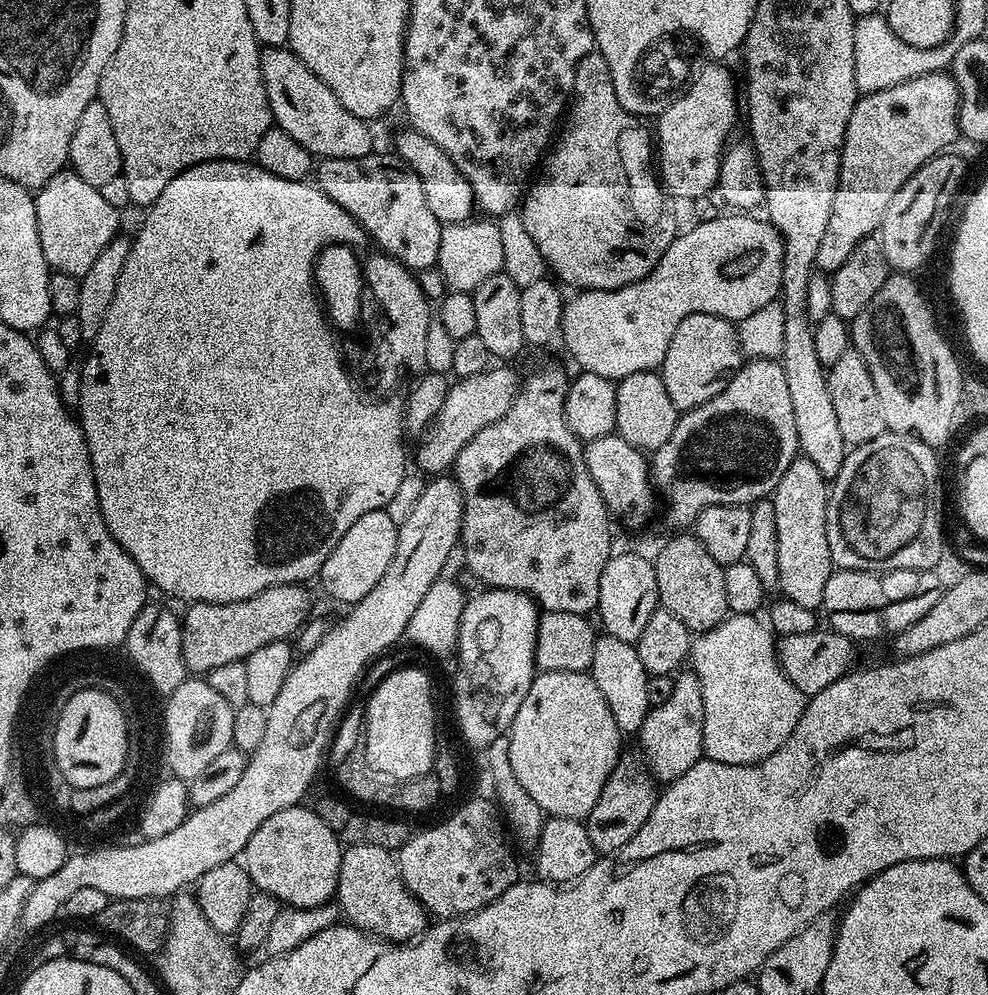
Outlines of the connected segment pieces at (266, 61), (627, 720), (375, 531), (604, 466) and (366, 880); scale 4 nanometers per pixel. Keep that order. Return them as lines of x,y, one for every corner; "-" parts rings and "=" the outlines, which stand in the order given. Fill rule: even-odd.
265,47
260,54
260,73
275,127
302,142
316,158
362,158
374,151
372,132
292,53
291,47
=
607,634
597,635
590,675
598,690
602,690
602,698
606,698
606,706
610,706
610,714
614,714
614,722
621,733
639,733
652,703
646,694
648,671
646,666
642,666
642,658
638,658
635,644
622,642
622,638
614,638
=
372,508
370,514
362,514
346,534
330,550
326,562
321,566
318,573
318,581
324,587
324,592
328,596
333,596
338,603
343,606
357,604
374,586
378,586
382,574
386,574
386,569
390,562
394,562
394,554
398,546
398,520
391,516
391,511
383,508
=
603,436
587,441
584,461
590,470
590,478
594,478
598,486
604,504
617,521
625,520
632,527
640,528
651,518
655,508
657,511
658,496
654,491
650,460
641,449
630,446
630,442
626,442
621,436
=
349,844
341,851
334,900
347,923
377,941
403,944
421,936
430,924
429,913
404,885
397,857
382,846

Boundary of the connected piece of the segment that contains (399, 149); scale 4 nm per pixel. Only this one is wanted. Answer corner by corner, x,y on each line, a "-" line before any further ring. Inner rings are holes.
415,130
407,131
397,134
394,152
411,172
418,174
418,178
422,182
422,191
426,194
426,202
430,205
434,218
438,218
441,226
473,219
474,213
477,211
474,190
470,186
470,182
466,182
462,170
458,170
458,166
454,166
452,159
444,153
442,148
434,142
430,142
430,138
426,138

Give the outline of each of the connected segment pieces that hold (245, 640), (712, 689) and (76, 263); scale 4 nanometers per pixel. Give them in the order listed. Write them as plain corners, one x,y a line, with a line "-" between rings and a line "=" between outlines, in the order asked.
283,584
270,586
238,602
189,603
188,613
183,613
180,626
184,665
189,673
206,674
214,670
214,666
222,666
225,662
244,661
247,656
254,654
254,650
270,642
295,637
313,615
312,600
304,588
307,587
300,584
=
727,615
724,621
717,628
711,628
708,632
699,633
692,641
692,651
690,653
690,668
698,678
698,682
702,686
702,706
704,707
704,756
714,762
726,762
727,764
757,764
760,760
765,760
770,754
774,754
774,750
778,750
778,746
782,746
782,742
786,742
786,738
790,738
790,734
794,730
794,726
798,726
798,718
802,718
806,698
796,689
794,682
790,682
790,678
786,678
786,674
780,668
780,659
776,656
777,641
774,639
774,632
767,623
756,616
734,616
=
65,170
54,174
50,182
46,182
35,193
36,213
38,214
38,238
42,242
42,254
46,254
46,262
52,272
65,272
71,276
81,278
97,261
98,254
106,249
106,246
121,231
121,213
114,206
110,206
102,199
98,188
90,186
90,182
82,182
78,174
71,170

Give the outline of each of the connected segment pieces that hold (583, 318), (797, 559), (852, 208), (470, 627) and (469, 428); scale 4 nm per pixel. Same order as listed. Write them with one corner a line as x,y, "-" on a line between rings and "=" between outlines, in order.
756,214
728,215
732,216
716,216
694,225
689,232
681,231
644,280
614,290
580,290
573,300
571,297
565,303
559,339
564,340
564,348
572,355
577,369
613,382
630,374
659,369
682,318
690,318
690,314
714,314
723,320
739,322
780,296
784,257
780,231
767,219
759,220
=
802,454
797,455
794,462
782,474
775,492
770,499
774,506
774,518
778,521
778,578
780,579
779,591
783,599
793,600
799,605
819,609
824,602
826,582
832,576
834,565
830,554
830,542
826,542
826,514
828,513
829,481
824,475
=
947,71
922,74
922,78
898,82
890,90
863,93
846,122
838,190
830,223
818,245
817,269
825,274
836,272
854,254
854,246
875,237
894,194
927,160
947,153
959,136
960,91
=
488,588
487,590
480,590
475,593
476,597
465,599
464,609
462,610
462,622
458,630
458,642
456,643
456,650
454,653
454,660
456,664
456,720
460,723
460,732
464,735
464,740
468,744
473,744
474,747
480,750
487,749
490,742
494,742
494,738
505,735
508,729
511,728
514,722
514,714
518,714
518,706
522,706
522,698
526,698
526,694
530,690
532,680
538,674
538,667
536,664
536,635
539,632
540,617
542,615
541,609
538,607
535,600
525,592
518,590
502,590
501,588
=
512,366
489,367
482,374
459,378
449,387
446,402
442,402
442,410
436,415
431,427
423,433
424,441
416,448
416,464
425,472
425,477
435,478
447,473
455,465
466,442
470,442
478,430
486,430
486,426
498,422
498,418
510,410
522,380
521,377
516,377
514,369
508,367

